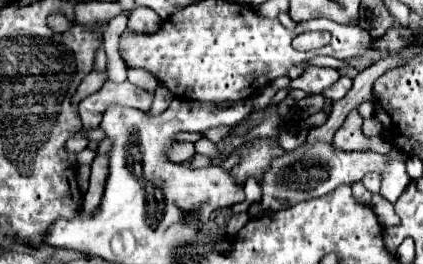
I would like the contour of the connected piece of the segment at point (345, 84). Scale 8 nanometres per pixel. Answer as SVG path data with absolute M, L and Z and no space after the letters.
M343 76L343 78L341 78L337 84L333 84L327 92L323 92L323 96L329 98L329 100L341 100L341 98L351 90L351 86L353 86L353 80L347 78L347 76Z

